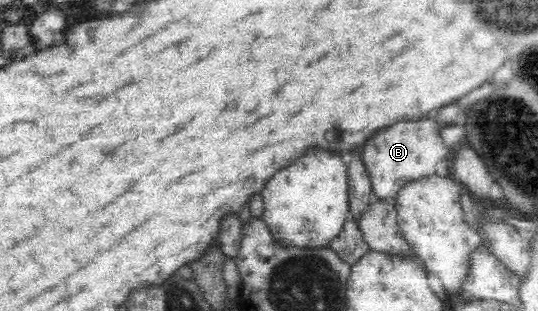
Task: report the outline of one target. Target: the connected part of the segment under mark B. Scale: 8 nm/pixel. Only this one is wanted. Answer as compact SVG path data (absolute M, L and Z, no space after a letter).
M436 120L410 121L410 123L395 123L390 127L376 132L362 146L362 163L368 172L373 190L373 198L391 204L398 197L407 182L436 174L438 164L449 155L449 150L440 138Z

